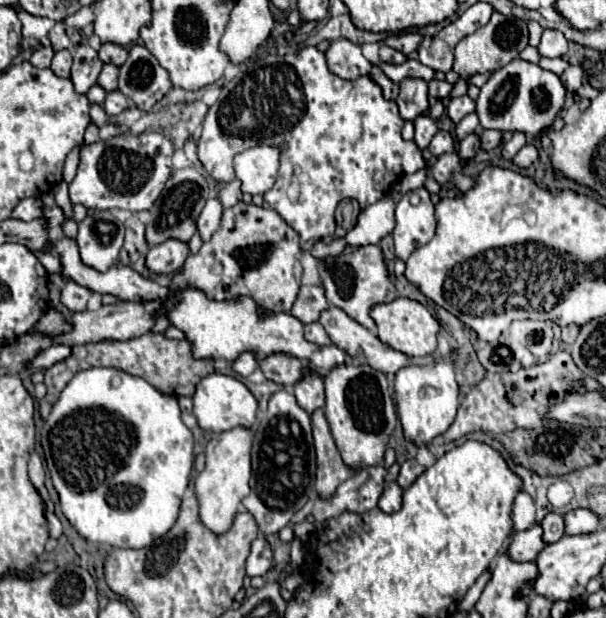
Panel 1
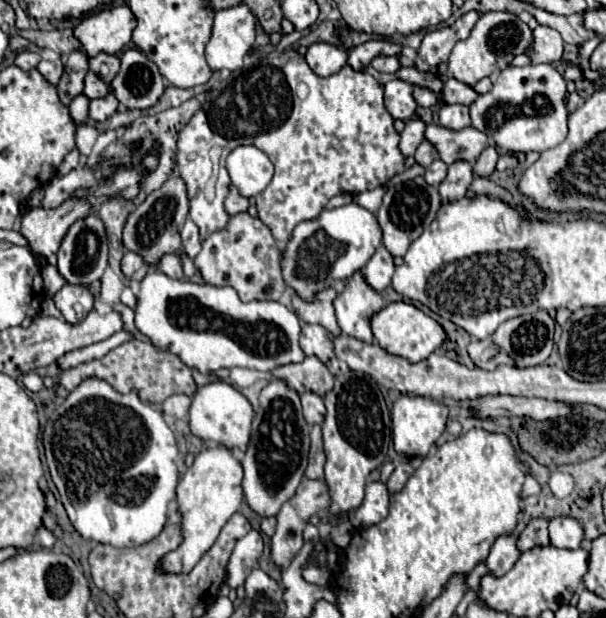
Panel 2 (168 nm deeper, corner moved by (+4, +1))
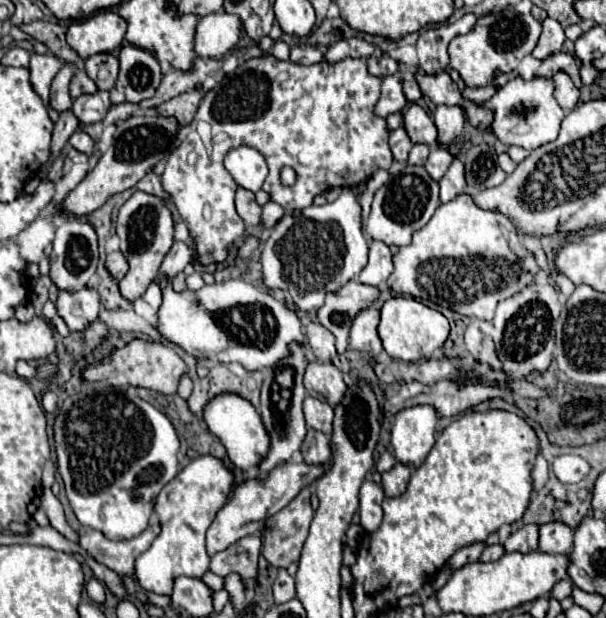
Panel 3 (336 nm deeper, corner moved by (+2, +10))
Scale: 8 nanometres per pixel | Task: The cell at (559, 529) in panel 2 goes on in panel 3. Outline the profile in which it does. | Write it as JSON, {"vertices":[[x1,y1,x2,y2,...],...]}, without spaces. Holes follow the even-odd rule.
{"vertices":[[550,521,540,527,540,551,546,553,570,553,572,551,574,529,568,525,560,525,560,521]]}

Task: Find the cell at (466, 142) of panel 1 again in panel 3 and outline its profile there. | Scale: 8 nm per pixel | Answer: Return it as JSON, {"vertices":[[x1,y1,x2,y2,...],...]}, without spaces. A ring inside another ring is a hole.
{"vertices":[[456,157,448,169,448,173,440,179,440,201,448,203,452,199,456,199,466,187,466,179,464,179,464,163]]}

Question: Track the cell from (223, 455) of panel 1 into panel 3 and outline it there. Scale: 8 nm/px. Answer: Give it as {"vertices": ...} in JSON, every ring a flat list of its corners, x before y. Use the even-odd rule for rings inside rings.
{"vertices":[[200,455,160,491,156,513,160,517,162,533,154,539,150,549,136,559,136,579,144,591,170,595,176,577,202,577,208,571,210,557,206,553,206,531,216,519,216,513,226,505,232,489,234,471,218,457]]}

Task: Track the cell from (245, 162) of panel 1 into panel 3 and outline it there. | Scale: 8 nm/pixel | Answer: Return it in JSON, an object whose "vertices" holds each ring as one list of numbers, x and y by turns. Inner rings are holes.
{"vertices":[[240,145,236,149,230,149,224,157,224,167,230,171,234,181,250,191,258,191,268,175,268,165,264,161,264,155,248,145]]}

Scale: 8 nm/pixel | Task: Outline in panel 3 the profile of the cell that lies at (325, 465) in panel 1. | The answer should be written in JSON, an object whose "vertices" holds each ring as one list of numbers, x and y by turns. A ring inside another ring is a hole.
{"vertices":[[308,429,308,435,302,445,302,455,308,465,326,465,330,461,328,435,316,429]]}

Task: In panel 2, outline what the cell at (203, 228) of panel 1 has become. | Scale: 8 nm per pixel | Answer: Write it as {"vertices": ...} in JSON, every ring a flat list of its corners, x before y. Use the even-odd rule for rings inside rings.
{"vertices":[[186,220,184,228,182,228,182,248,184,248,184,254,188,258,196,258,196,254,200,252,200,236,198,236,198,226,190,220]]}

